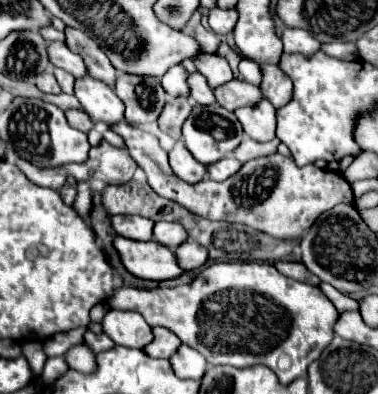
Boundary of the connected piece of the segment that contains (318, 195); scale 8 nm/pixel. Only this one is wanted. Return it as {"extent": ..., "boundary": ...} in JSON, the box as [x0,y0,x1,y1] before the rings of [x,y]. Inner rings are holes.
{"extent":[110,120,354,240],"boundary":[[[122,120],[118,124],[110,124],[110,130],[114,130],[124,138],[132,160],[144,170],[148,184],[156,194],[174,200],[184,208],[188,208],[190,212],[210,220],[246,224],[274,238],[296,240],[302,236],[304,230],[308,230],[314,224],[314,220],[322,212],[334,208],[340,202],[344,204],[354,202],[352,188],[342,178],[340,172],[322,170],[314,164],[300,168],[296,166],[292,156],[282,156],[278,152],[248,160],[246,164],[242,164],[240,172],[236,172],[224,182],[200,180],[198,184],[186,184],[184,180],[178,180],[178,176],[174,176],[168,164],[168,154],[160,148],[160,142],[154,134],[130,126]]]}

